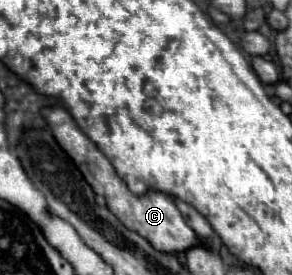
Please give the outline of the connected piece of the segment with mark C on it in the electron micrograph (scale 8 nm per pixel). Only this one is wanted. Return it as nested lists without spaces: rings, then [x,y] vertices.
[[[61,107],[43,109],[43,117],[47,119],[47,123],[49,123],[49,127],[51,127],[57,143],[69,153],[69,157],[75,161],[75,165],[83,173],[85,181],[93,187],[93,191],[97,195],[103,195],[107,199],[109,211],[127,229],[133,229],[135,233],[141,233],[141,237],[145,237],[155,249],[161,249],[163,253],[181,253],[181,251],[191,249],[193,245],[201,245],[201,239],[185,223],[185,219],[181,217],[181,213],[175,207],[173,199],[169,195],[157,193],[157,191],[149,191],[149,193],[145,193],[141,197],[133,195],[127,189],[127,185],[119,179],[119,175],[115,173],[115,169],[109,163],[109,159],[97,149],[97,145],[93,145],[93,141],[89,141],[89,137],[85,137],[85,133],[81,133],[81,129],[77,127],[77,123],[73,121],[73,117],[65,109],[61,109]]]

